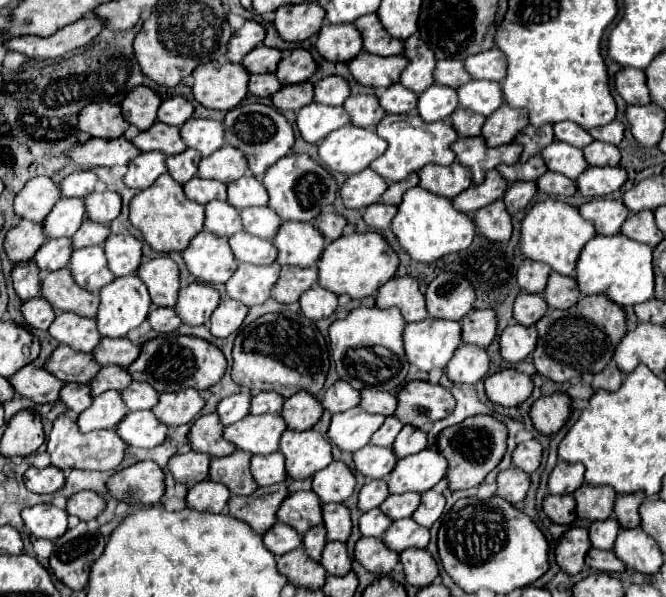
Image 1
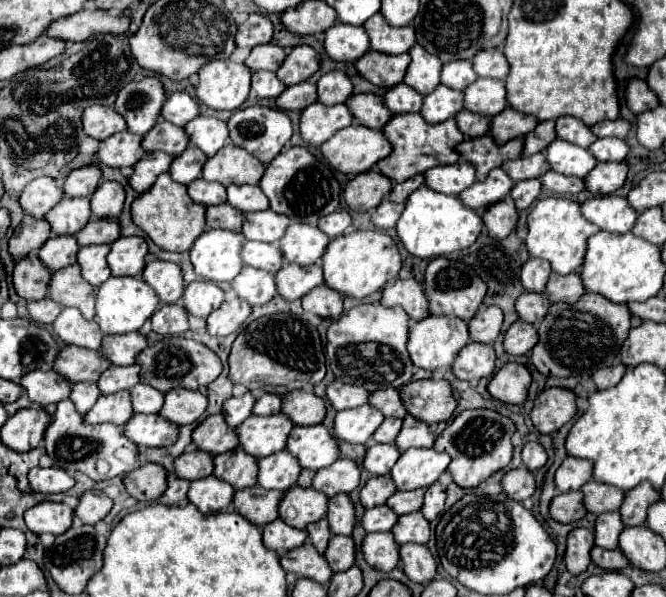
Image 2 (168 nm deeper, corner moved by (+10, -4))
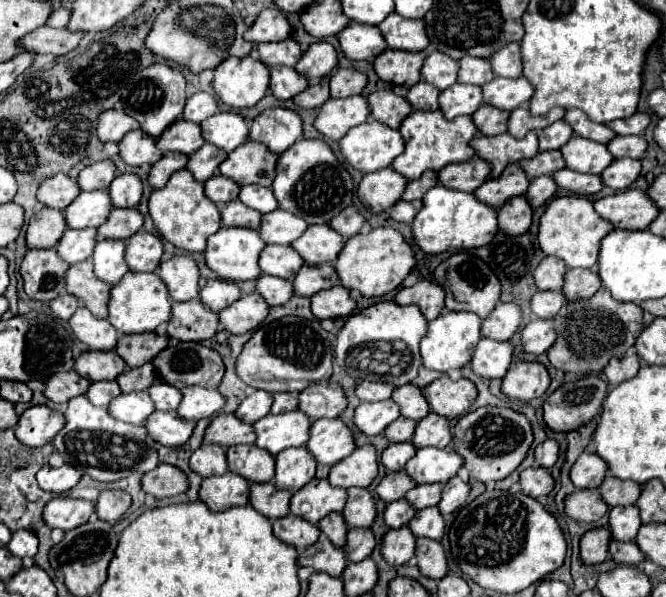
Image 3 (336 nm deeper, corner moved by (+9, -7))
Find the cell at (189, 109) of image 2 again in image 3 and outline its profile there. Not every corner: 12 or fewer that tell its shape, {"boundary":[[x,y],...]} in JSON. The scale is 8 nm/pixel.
{"boundary":[[207,92],[193,94],[183,118],[217,114],[217,100]]}

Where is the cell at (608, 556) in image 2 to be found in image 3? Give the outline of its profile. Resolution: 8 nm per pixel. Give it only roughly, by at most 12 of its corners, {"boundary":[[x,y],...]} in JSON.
{"boundary":[[611,542],[609,552],[617,564],[637,566],[645,560],[631,542]]}

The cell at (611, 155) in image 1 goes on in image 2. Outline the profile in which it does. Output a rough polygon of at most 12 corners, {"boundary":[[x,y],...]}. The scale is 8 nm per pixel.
{"boundary":[[596,139],[588,151],[598,161],[624,161],[620,139]]}

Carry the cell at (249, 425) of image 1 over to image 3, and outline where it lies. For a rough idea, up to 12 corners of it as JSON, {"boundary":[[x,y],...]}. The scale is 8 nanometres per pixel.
{"boundary":[[301,412],[267,414],[253,424],[257,446],[273,456],[305,446],[311,418]]}

